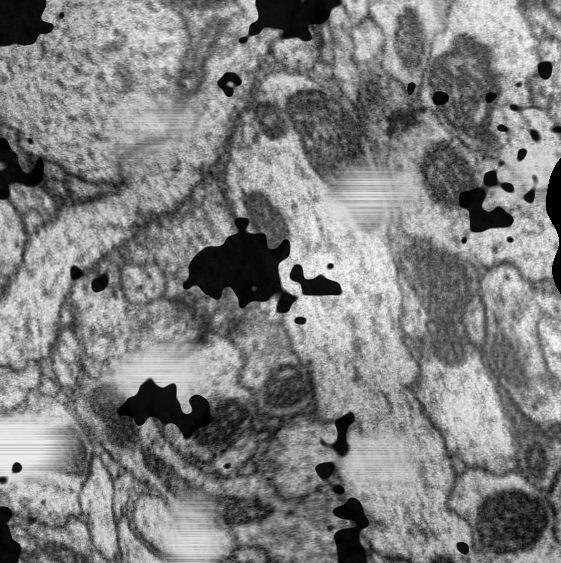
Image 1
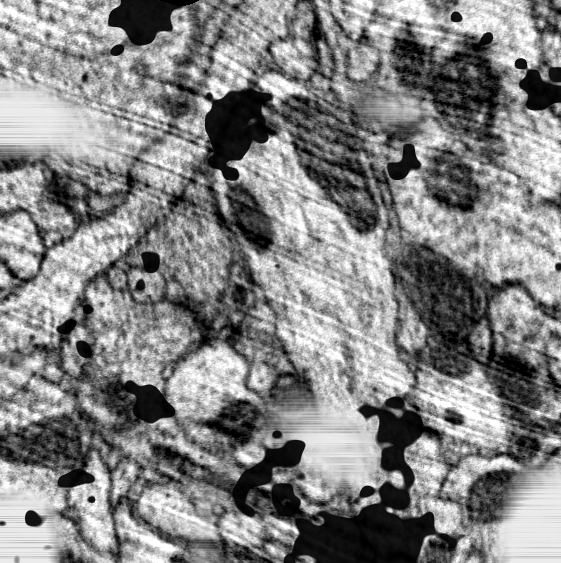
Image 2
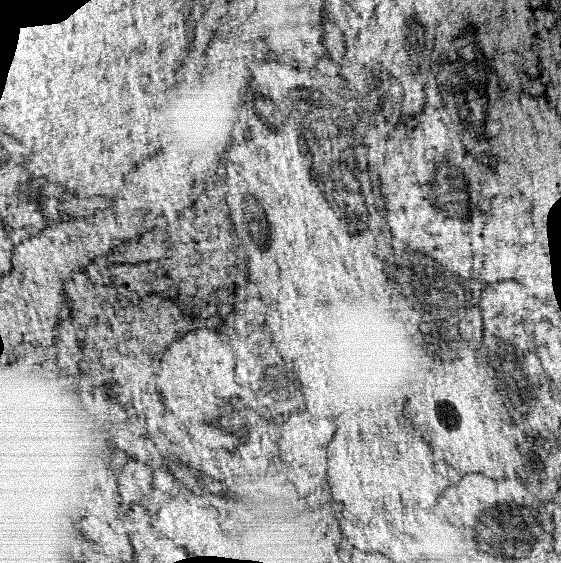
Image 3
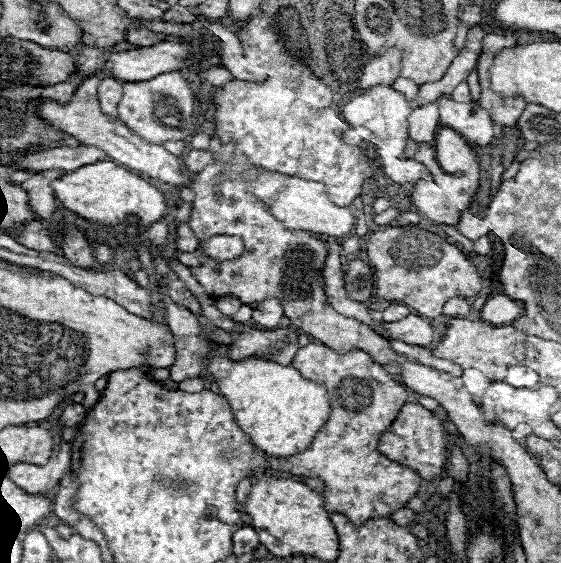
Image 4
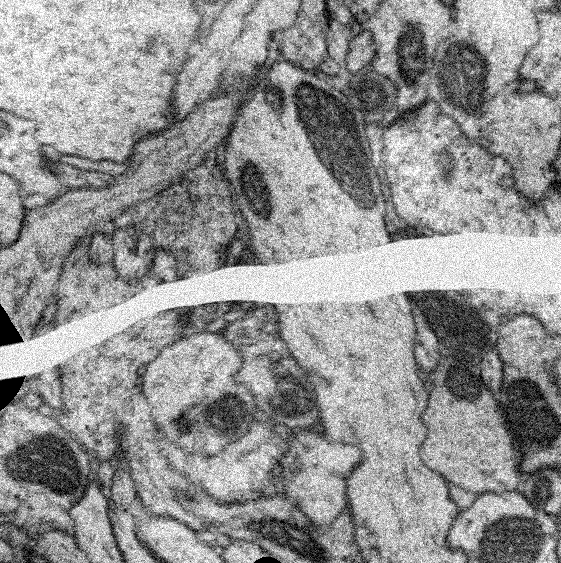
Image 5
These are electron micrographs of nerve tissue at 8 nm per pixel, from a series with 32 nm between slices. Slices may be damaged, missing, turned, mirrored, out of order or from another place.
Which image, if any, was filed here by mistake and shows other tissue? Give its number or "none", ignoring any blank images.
4

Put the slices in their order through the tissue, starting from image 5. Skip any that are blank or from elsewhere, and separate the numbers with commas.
5, 3, 2, 1

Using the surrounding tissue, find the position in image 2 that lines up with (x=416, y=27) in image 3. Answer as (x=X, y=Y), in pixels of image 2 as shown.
(x=411, y=51)

